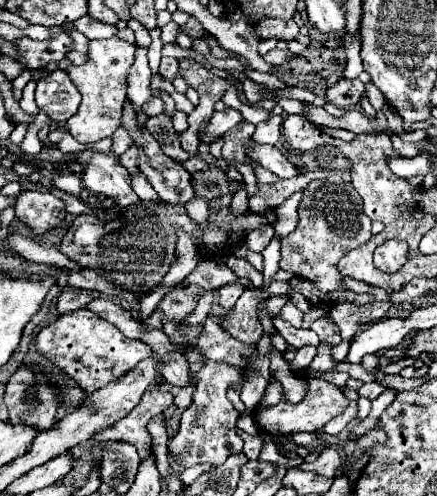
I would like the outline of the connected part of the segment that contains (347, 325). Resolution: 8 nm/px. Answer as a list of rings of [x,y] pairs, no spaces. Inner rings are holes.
[[[391,292],[393,300],[389,302],[371,302],[371,304],[365,304],[365,306],[357,306],[353,302],[345,302],[345,300],[335,300],[331,302],[331,308],[329,308],[329,314],[331,314],[331,320],[337,322],[339,330],[341,330],[341,336],[345,340],[351,340],[357,330],[361,328],[361,324],[367,324],[367,322],[377,322],[385,316],[385,312],[395,304],[395,294]]]

